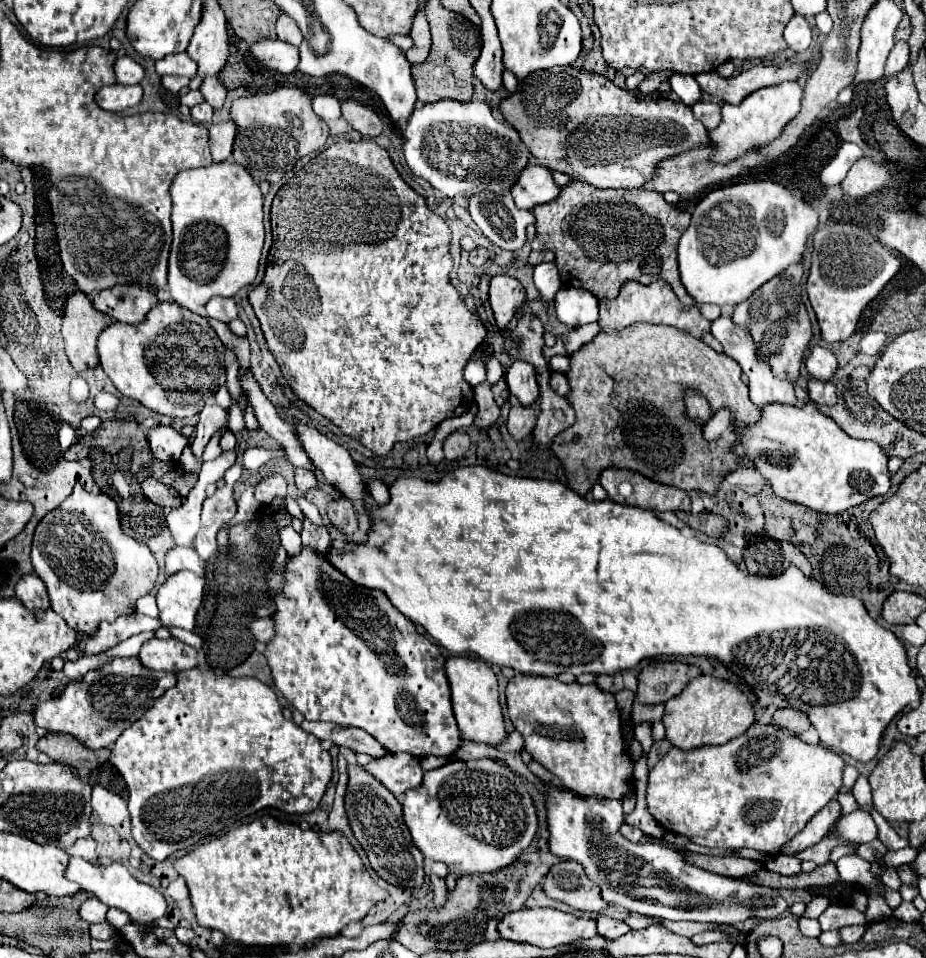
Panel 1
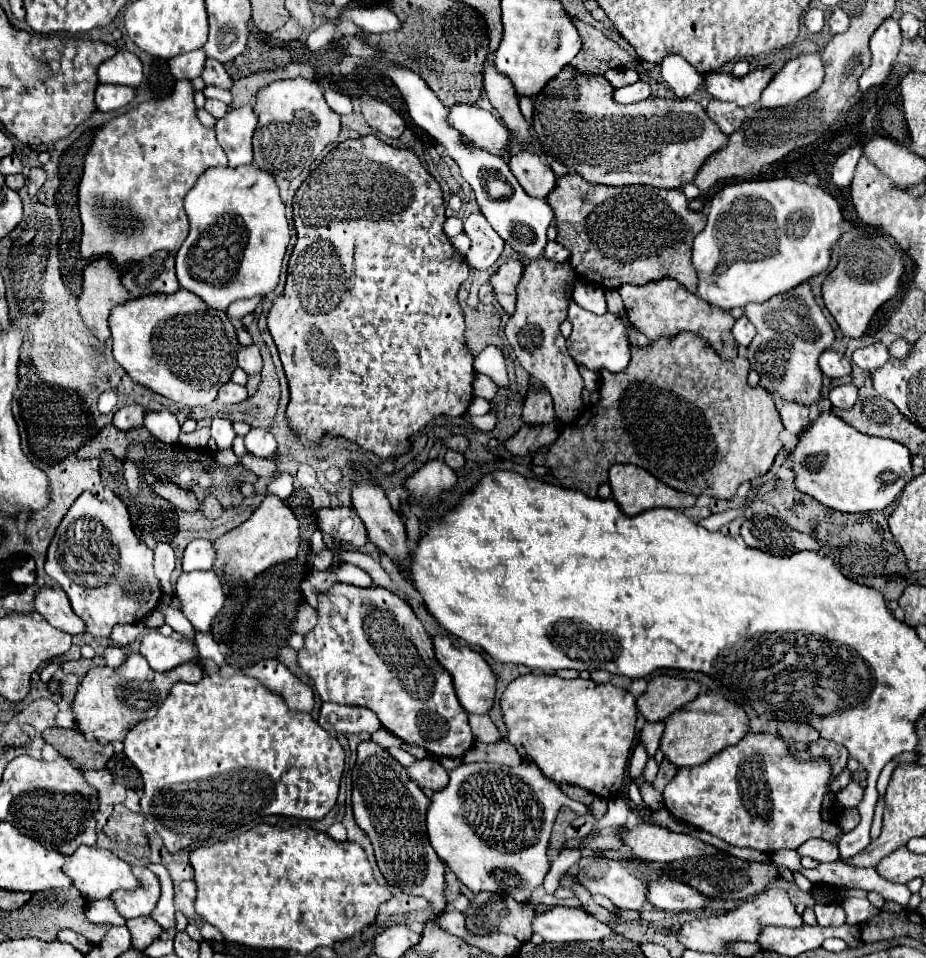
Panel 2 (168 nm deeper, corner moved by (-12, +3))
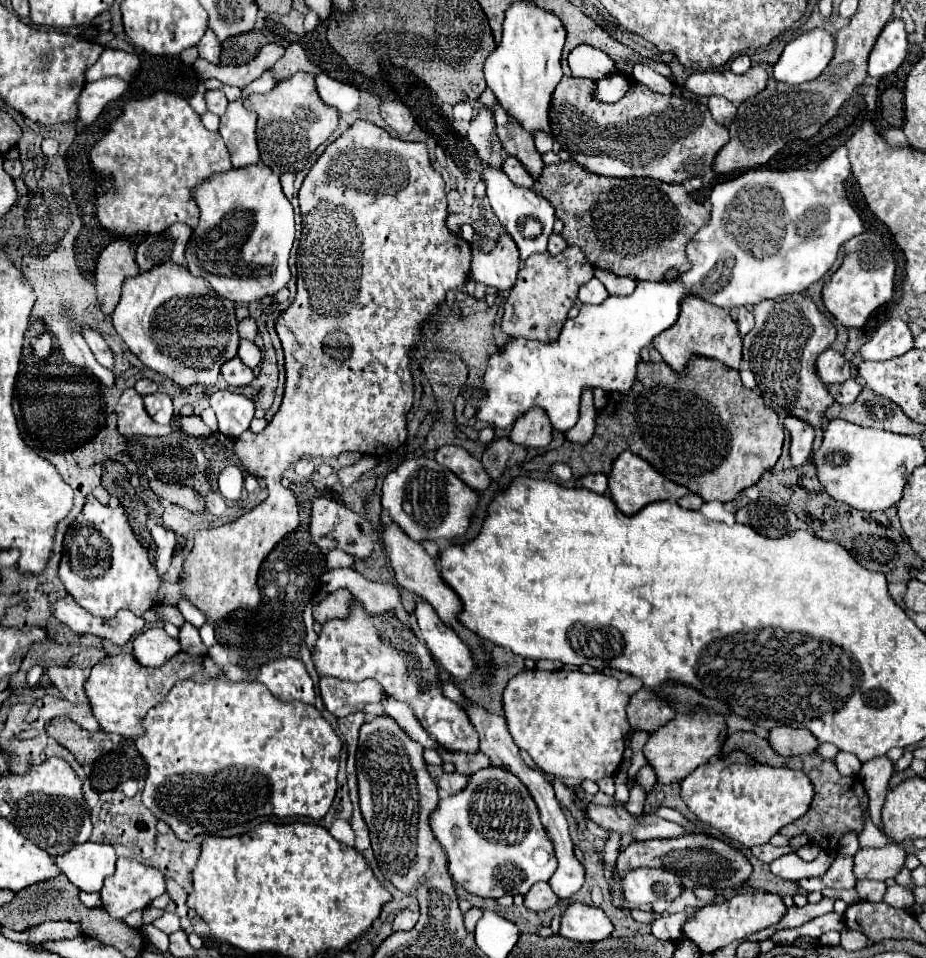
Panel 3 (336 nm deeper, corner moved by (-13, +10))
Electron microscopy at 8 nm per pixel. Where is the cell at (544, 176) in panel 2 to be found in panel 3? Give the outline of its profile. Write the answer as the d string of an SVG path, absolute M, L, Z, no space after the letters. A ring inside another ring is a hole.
M508 157L502 163L502 171L508 175L508 179L516 185L516 187L534 187L534 179L530 177L530 173L526 173L526 169L522 167L522 163L518 163L518 159Z

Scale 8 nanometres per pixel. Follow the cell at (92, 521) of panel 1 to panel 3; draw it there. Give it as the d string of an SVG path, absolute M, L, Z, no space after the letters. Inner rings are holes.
M94 497L86 499L82 513L70 527L70 533L66 533L64 557L60 561L60 581L80 607L102 619L114 617L120 609L128 609L140 617L144 611L156 605L156 593L160 587L160 577L150 563L148 549L134 537L126 521L124 507L118 505L112 509ZM80 537L86 537L84 541L88 549L100 551L102 547L108 547L110 555L106 559L86 557L86 561L80 561Z

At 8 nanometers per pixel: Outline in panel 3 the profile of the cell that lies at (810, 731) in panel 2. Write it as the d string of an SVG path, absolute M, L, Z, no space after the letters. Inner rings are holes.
M774 727L768 735L770 747L782 757L796 757L816 751L818 741L806 729L790 729L790 727Z

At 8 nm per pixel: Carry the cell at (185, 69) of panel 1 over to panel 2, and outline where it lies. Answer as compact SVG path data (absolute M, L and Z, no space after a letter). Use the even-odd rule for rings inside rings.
M199 48L199 50L193 50L193 52L171 58L169 60L169 70L177 80L181 80L181 78L193 80L193 78L201 76L201 72L205 68L205 60L207 60L207 54Z

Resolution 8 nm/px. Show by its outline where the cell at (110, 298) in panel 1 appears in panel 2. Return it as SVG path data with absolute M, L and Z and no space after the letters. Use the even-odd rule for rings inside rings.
M157 252L149 260L131 266L121 276L123 288L131 298L151 296L151 294L175 294L179 290L175 278L175 256L167 252Z

